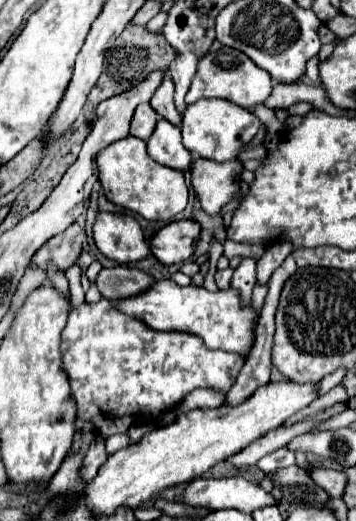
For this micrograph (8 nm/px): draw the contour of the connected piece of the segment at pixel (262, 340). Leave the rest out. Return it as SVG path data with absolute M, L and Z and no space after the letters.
M292 253L285 258L285 262L273 272L273 276L269 278L269 282L267 282L267 286L269 286L269 294L267 294L267 298L265 298L265 302L263 302L263 308L261 308L261 316L259 316L259 324L257 324L257 338L255 338L255 346L253 346L253 350L251 350L251 354L247 356L247 360L245 360L245 366L241 368L241 372L239 372L239 378L235 380L235 386L231 386L231 390L227 392L227 404L239 404L239 402L243 402L243 398L247 398L247 396L251 396L259 386L263 386L263 384L267 384L269 382L269 372L271 372L271 348L273 348L273 334L275 334L275 310L277 310L277 306L279 306L279 294L281 294L281 286L285 284L285 278L287 276L291 276L293 272L297 270L297 265L294 260Z

